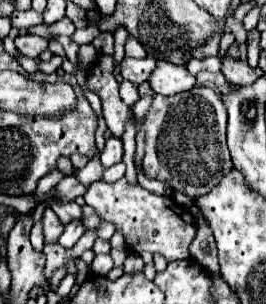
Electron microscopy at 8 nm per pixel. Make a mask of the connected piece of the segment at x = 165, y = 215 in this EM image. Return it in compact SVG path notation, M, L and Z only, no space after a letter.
M121 178L113 184L93 182L83 198L103 220L115 224L117 232L125 236L127 248L133 254L161 254L167 262L189 258L189 244L197 232L195 216L187 208L175 204L173 198L147 192L139 184L129 184L127 178Z

